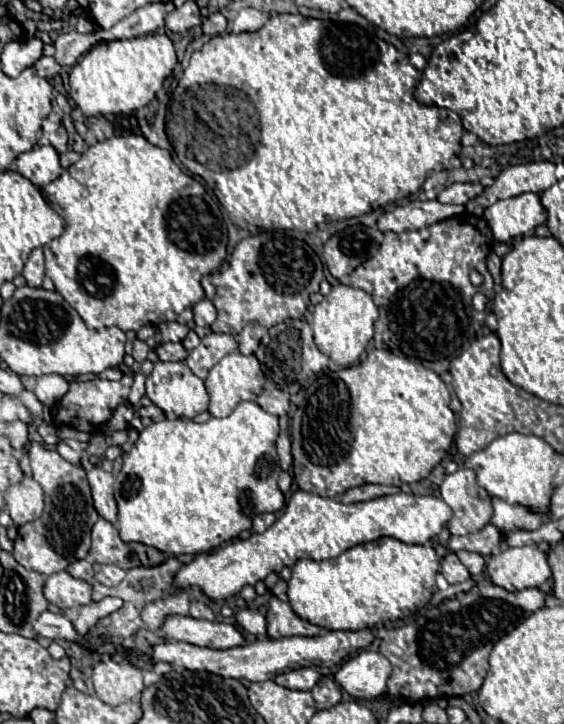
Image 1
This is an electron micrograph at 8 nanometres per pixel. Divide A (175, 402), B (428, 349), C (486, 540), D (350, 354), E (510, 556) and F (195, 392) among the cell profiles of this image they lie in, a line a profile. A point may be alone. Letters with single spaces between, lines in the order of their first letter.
A F
B
C
D
E

